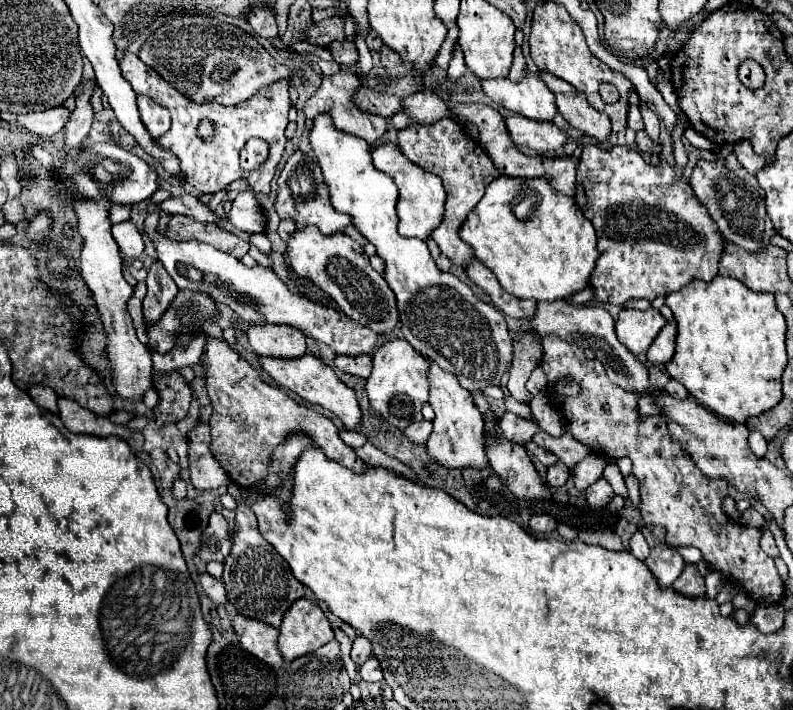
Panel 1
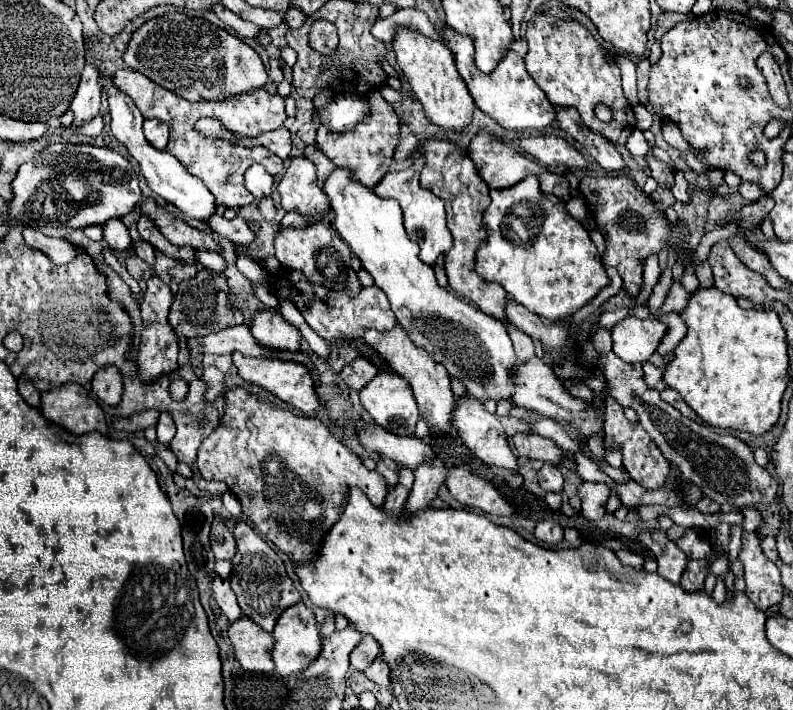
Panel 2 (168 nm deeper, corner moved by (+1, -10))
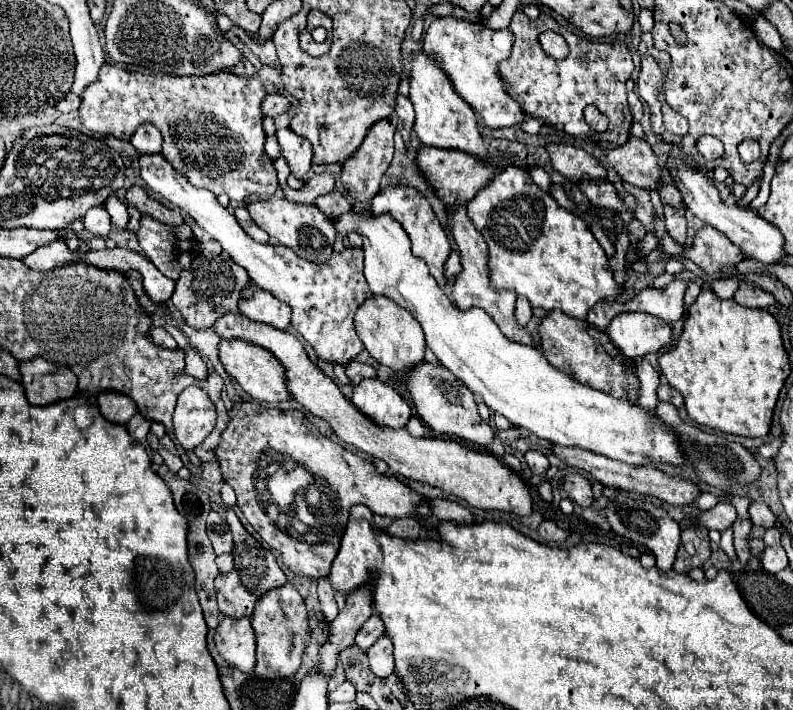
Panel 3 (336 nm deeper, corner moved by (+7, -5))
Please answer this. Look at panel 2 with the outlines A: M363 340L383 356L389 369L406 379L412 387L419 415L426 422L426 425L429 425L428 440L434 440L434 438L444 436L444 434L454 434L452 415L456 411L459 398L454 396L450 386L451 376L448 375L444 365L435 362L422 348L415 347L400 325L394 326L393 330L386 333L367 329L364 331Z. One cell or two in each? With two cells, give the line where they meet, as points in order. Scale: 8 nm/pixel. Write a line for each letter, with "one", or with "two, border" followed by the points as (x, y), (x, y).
A: one

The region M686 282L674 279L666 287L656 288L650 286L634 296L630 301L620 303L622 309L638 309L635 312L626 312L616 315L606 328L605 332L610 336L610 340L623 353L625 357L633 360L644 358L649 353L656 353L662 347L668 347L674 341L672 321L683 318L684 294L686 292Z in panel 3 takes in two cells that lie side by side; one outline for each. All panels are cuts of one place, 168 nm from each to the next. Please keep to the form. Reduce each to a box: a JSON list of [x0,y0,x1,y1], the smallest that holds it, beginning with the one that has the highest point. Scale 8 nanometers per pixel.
[[620,279,686,322],[605,311,674,360]]

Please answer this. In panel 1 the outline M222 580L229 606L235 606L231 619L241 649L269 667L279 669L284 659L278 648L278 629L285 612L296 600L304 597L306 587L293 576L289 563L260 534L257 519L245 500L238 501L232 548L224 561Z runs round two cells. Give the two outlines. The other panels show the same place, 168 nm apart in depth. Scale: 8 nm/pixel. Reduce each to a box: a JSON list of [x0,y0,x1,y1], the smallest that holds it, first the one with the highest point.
[[222,500,306,629],[231,613,284,669]]

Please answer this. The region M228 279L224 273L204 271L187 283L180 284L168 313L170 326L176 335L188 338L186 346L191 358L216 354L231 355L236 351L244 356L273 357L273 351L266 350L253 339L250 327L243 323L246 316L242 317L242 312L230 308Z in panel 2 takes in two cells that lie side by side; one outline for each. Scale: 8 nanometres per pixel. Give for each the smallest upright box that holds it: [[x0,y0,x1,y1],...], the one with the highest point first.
[[168,271,246,339],[186,323,273,358]]

